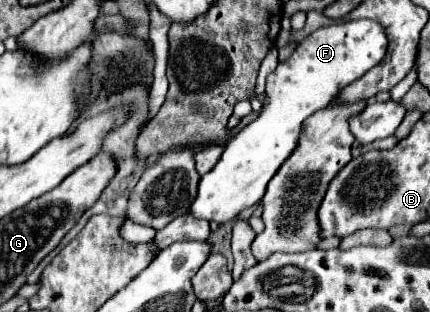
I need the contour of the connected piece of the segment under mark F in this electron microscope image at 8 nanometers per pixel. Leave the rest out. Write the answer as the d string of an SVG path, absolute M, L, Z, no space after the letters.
M369 19L321 27L305 37L295 47L293 55L285 63L279 63L267 77L265 93L269 95L269 101L259 117L225 145L217 165L201 177L189 215L223 225L235 221L241 211L259 203L269 179L295 149L301 123L317 109L327 107L345 85L373 69L385 57L385 51L387 37L381 25L375 25L375 21Z

